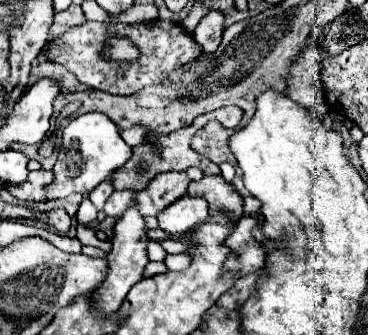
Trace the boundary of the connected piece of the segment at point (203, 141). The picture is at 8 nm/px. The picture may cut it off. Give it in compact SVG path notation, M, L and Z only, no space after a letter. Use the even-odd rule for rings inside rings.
M210 121L204 129L194 135L194 149L204 157L212 159L214 163L228 162L235 165L236 158L228 147L228 139L232 133L232 129L224 129L220 123Z

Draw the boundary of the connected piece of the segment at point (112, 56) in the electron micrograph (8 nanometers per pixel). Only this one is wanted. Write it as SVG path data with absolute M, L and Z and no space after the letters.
M108 31L104 37L102 57L106 61L136 61L140 59L140 51L126 35L120 37L120 33Z

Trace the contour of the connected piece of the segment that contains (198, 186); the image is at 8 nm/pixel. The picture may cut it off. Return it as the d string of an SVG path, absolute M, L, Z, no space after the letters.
M204 175L200 181L190 183L190 195L202 195L210 203L210 211L232 211L236 219L242 215L242 197L232 183L222 175Z

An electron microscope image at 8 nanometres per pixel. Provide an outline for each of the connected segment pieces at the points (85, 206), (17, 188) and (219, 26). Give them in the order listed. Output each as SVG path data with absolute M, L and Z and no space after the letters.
M84 199L76 217L78 217L80 225L92 225L96 221L96 217L98 217L98 209L94 207L94 203L90 199Z
M46 169L32 171L24 183L10 185L8 191L22 201L46 201L42 189L46 183L54 181L54 178L54 171L46 171Z
M210 11L194 31L194 39L202 47L202 55L212 55L218 49L222 31L224 31L224 13Z

